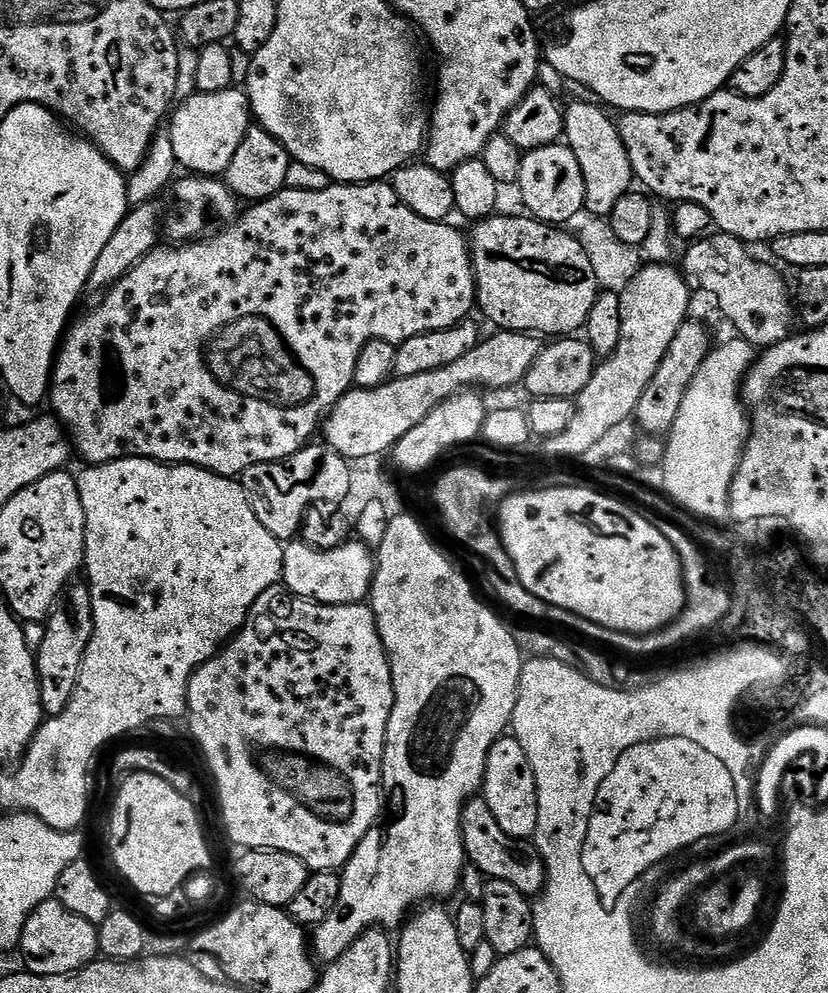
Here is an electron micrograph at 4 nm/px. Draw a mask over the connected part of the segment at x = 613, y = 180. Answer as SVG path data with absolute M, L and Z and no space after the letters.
M580 100L564 108L563 139L568 148L574 150L578 166L582 166L582 178L586 182L584 210L606 218L614 210L618 198L622 198L633 187L634 177L617 121L611 120L607 116L609 113L599 103L596 104Z

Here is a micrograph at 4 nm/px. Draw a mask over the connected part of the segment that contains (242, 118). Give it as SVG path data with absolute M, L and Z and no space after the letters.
M235 87L227 88L222 90L218 94L193 94L187 97L186 102L182 103L180 112L179 108L176 111L173 111L170 116L170 124L172 120L172 129L170 129L170 135L172 137L174 154L178 161L179 167L181 169L187 170L189 173L198 175L198 176L210 176L213 178L219 177L223 172L230 166L230 158L234 158L234 150L238 150L238 146L242 146L242 138L248 133L248 129L253 127L254 117L252 114L252 106L247 103L243 95L236 96L237 89Z

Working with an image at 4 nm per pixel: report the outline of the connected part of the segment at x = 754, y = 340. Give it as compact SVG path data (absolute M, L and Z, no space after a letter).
M721 232L705 235L693 241L687 248L689 249L680 262L680 268L686 275L685 280L689 289L695 293L696 291L704 292L714 297L721 312L736 328L735 333L741 339L747 341L755 349L767 350L774 345L781 344L791 336L792 324L795 325L796 322L794 302L789 285L787 288L783 278L774 267L752 258L743 241Z

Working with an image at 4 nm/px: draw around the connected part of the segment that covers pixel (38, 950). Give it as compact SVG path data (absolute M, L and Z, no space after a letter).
M58 899L42 902L26 922L18 949L24 955L23 967L35 976L71 976L93 963L100 952L100 933L97 925L70 914Z

